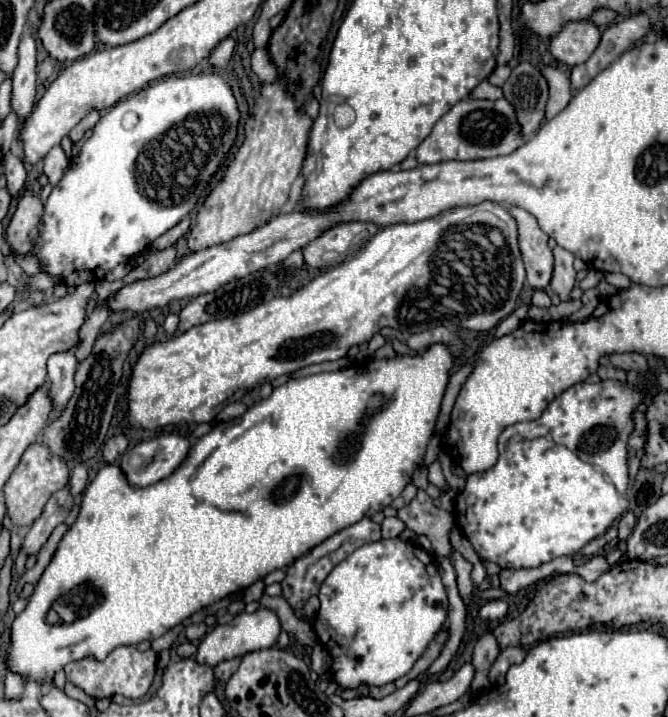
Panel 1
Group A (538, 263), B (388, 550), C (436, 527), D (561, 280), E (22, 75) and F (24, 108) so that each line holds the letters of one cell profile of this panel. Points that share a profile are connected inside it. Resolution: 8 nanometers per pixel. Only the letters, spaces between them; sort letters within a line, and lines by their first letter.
A
B
C
D
E F

